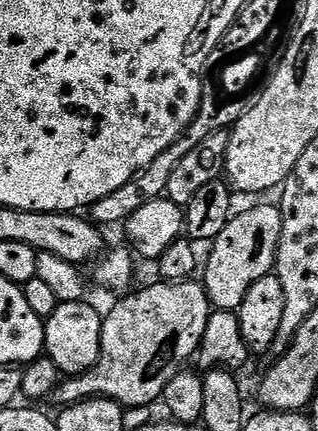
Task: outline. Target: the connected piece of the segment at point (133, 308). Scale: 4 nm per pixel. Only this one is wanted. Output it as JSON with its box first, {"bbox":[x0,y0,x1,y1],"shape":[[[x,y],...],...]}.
{"bbox":[55,280,211,407],"shape":[[[162,280],[160,284],[153,285],[150,289],[141,289],[138,293],[130,292],[125,295],[130,297],[123,298],[109,314],[104,314],[101,322],[101,357],[97,365],[86,373],[62,380],[55,393],[62,406],[78,405],[80,401],[88,401],[91,397],[108,397],[111,401],[118,401],[123,407],[152,406],[153,401],[162,400],[167,383],[171,383],[175,374],[182,372],[184,365],[181,364],[192,353],[194,356],[200,350],[203,331],[207,331],[211,306],[204,284],[200,280]]]}

